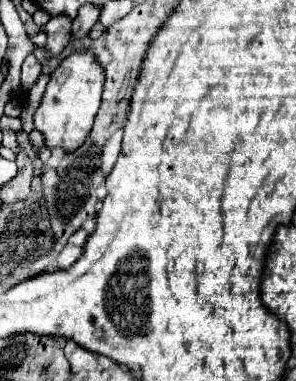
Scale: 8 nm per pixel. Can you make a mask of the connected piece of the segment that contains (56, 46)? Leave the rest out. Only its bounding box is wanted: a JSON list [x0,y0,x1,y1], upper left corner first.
[44,18,70,56]

